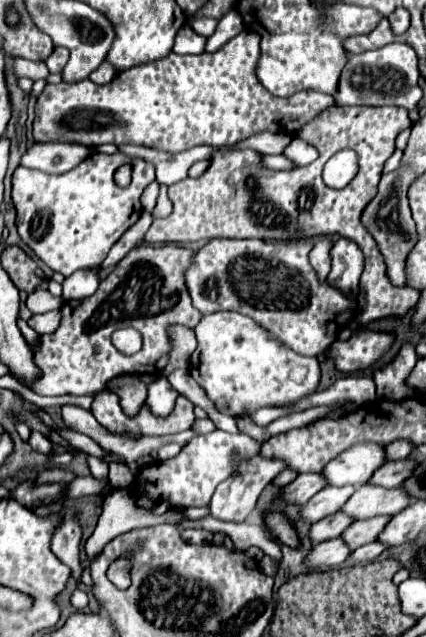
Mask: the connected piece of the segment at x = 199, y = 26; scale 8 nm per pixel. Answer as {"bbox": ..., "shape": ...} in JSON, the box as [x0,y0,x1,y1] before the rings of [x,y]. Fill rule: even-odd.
{"bbox":[190,17,218,37],"shape":[[[202,17],[202,19],[194,21],[194,23],[190,23],[190,27],[192,27],[196,33],[208,35],[208,37],[216,31],[216,25],[218,25],[218,21],[216,21],[216,19],[208,19],[208,17]]]}

